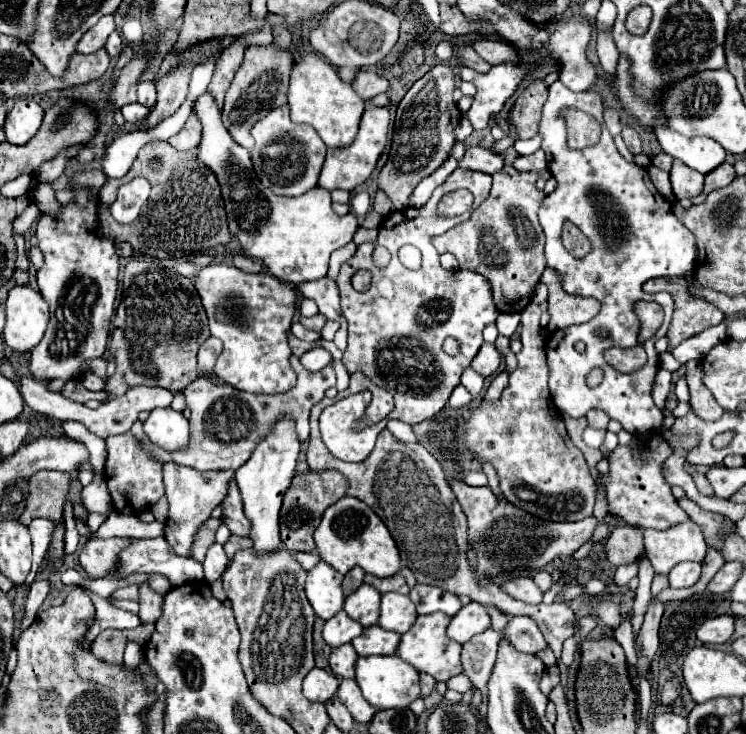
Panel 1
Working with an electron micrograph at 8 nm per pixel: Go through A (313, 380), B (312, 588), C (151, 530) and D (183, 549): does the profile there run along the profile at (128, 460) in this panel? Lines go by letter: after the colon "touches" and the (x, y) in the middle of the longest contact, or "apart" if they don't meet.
A: touches (144, 448)
B: apart
C: touches (124, 513)
D: touches (163, 479)

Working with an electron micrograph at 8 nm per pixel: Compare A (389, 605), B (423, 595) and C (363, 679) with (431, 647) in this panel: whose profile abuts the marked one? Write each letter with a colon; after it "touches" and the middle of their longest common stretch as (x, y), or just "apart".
A: touches (412, 625)
B: touches (437, 611)
C: touches (408, 663)

